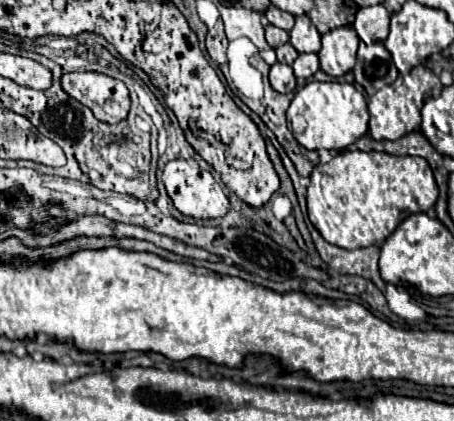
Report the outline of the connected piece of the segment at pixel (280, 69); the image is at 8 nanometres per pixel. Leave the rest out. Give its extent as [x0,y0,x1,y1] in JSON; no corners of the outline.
[269,63,295,93]

